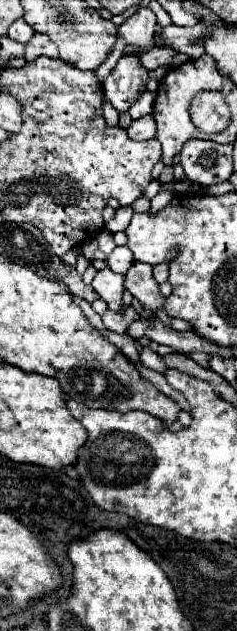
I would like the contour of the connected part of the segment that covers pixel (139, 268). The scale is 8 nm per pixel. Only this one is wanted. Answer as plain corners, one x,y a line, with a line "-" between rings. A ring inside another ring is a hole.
133,262
133,266
125,274
125,288
133,294
133,298
137,298
143,304
145,312
155,314
157,310
163,310
165,300
157,290
157,282
149,264

